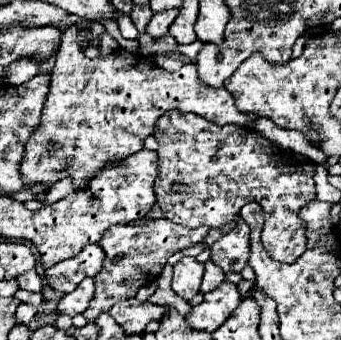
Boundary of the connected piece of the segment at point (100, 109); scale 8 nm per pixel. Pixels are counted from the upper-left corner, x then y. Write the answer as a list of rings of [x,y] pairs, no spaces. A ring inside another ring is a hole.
[[[87,20],[69,23],[61,37],[41,123],[29,137],[19,167],[27,189],[41,185],[47,193],[57,181],[71,177],[75,191],[83,191],[99,169],[143,149],[143,141],[153,135],[157,119],[171,109],[197,113],[217,125],[253,125],[257,121],[255,115],[237,111],[225,87],[217,91],[205,87],[199,81],[195,61],[171,73],[157,67],[151,57],[123,49],[94,59],[85,57],[81,43],[77,43],[77,31],[90,25]]]

